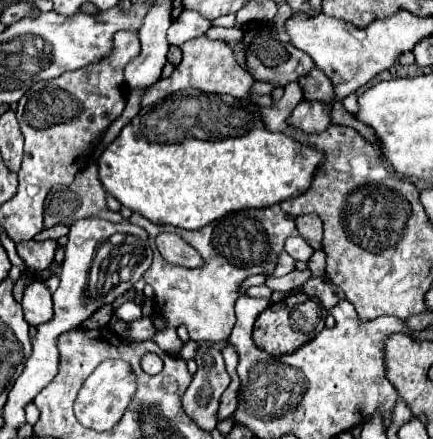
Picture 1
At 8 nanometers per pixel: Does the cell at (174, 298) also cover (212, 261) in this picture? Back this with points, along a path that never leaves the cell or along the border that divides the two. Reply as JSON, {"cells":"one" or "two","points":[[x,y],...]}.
{"cells":"one","points":[[186,299]]}

